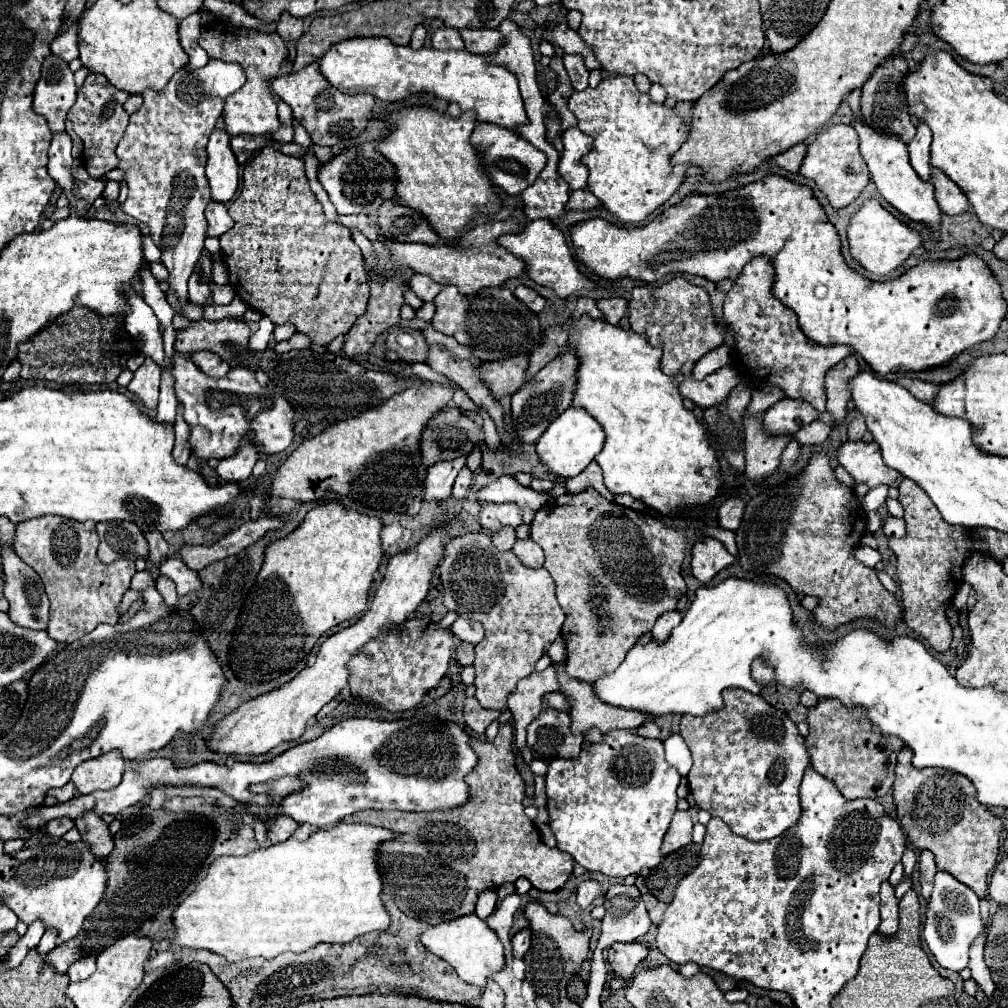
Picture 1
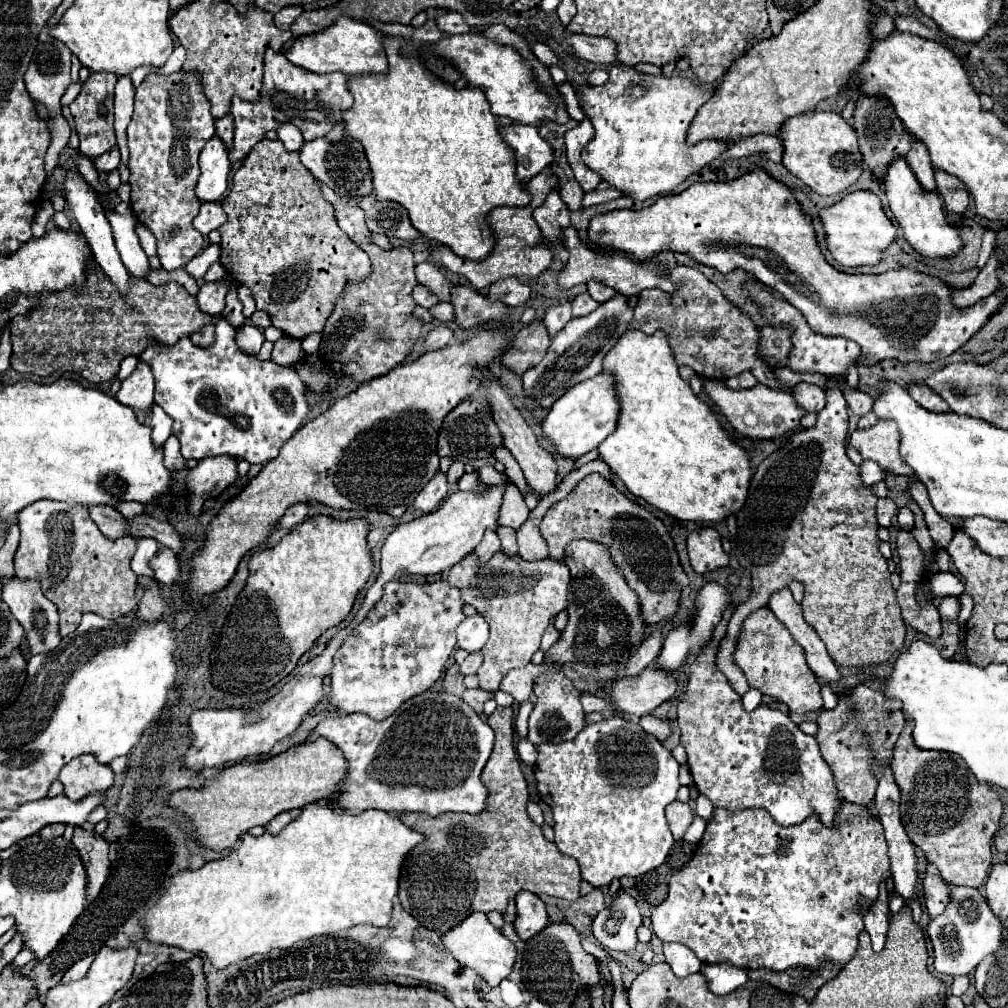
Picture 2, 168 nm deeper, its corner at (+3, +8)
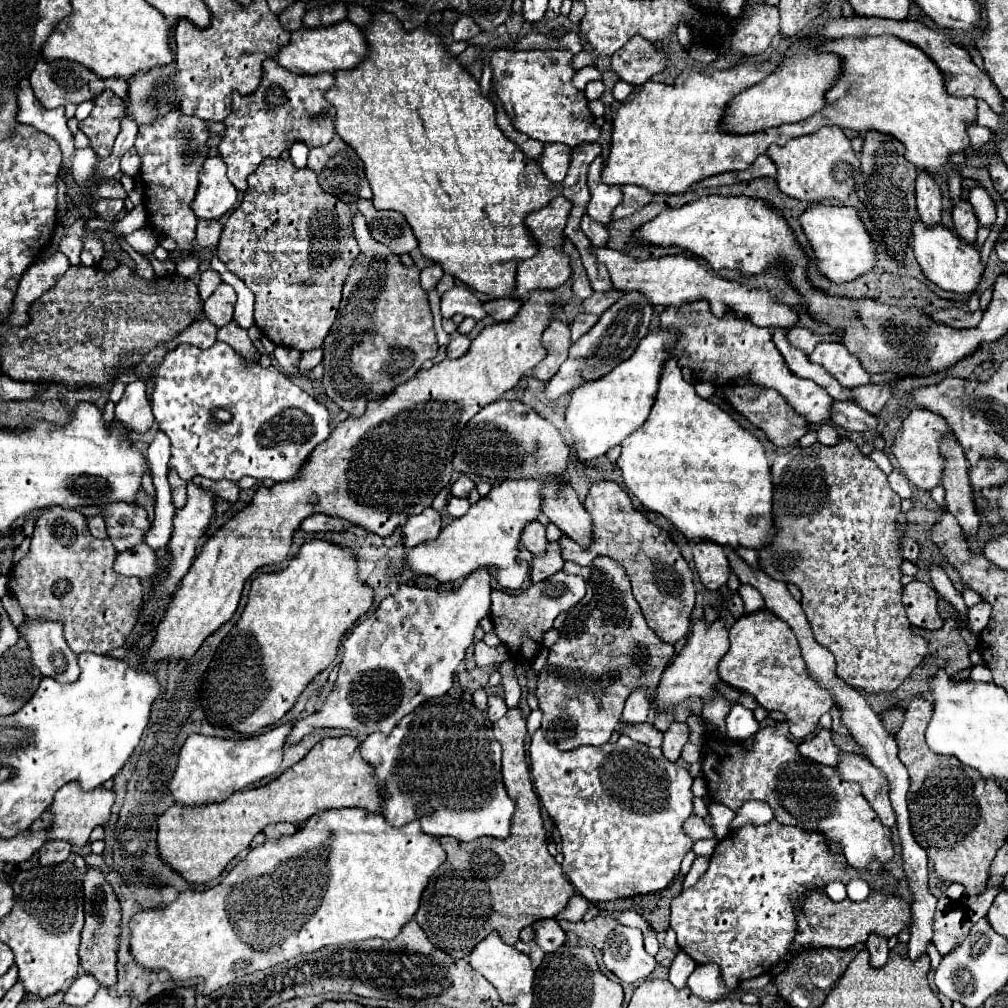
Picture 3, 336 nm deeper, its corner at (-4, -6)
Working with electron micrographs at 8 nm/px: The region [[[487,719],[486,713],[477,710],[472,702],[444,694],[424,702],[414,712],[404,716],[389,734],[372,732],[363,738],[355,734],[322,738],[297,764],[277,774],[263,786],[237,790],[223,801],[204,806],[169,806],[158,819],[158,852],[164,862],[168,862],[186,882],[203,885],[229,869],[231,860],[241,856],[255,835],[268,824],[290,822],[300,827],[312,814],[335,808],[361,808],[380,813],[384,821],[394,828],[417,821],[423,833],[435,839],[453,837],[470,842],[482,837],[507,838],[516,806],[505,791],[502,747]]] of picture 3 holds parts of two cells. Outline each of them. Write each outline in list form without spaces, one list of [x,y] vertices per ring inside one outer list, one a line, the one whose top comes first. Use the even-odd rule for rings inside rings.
[[[444,694],[404,716],[391,733],[363,736],[358,749],[373,768],[384,821],[394,828],[417,821],[435,839],[507,838],[516,806],[505,791],[502,747],[487,719],[472,702]]]
[[[355,734],[343,735],[340,738],[322,738],[297,764],[277,774],[272,781],[263,786],[237,790],[223,801],[211,802],[204,806],[185,807],[172,804],[158,819],[157,846],[161,858],[185,878],[186,882],[203,885],[219,877],[225,869],[229,869],[231,860],[241,856],[243,851],[249,848],[255,835],[262,832],[268,824],[290,822],[295,827],[300,827],[312,814],[335,808],[361,808],[367,812],[380,813],[382,803],[377,781],[373,768],[359,753],[360,741],[361,738]]]

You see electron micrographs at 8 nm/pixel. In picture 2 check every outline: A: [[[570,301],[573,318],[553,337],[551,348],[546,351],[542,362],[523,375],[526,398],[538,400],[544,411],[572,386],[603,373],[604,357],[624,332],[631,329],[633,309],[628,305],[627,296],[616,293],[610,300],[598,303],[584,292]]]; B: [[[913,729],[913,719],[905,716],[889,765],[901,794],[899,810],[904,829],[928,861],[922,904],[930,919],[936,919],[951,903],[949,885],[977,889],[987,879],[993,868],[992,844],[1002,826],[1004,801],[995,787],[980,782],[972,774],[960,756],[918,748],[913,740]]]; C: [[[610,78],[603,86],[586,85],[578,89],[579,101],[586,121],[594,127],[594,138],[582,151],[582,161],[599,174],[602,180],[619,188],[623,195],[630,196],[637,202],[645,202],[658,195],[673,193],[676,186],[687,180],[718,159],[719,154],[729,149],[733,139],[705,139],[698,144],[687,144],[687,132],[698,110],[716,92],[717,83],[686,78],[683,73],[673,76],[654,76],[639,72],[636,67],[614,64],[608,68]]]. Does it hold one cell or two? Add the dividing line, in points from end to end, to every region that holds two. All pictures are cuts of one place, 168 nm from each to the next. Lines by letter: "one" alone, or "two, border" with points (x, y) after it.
A: two, border (598, 303), (588, 313), (573, 317)
B: two, border (928, 863), (931, 863), (949, 884)
C: one

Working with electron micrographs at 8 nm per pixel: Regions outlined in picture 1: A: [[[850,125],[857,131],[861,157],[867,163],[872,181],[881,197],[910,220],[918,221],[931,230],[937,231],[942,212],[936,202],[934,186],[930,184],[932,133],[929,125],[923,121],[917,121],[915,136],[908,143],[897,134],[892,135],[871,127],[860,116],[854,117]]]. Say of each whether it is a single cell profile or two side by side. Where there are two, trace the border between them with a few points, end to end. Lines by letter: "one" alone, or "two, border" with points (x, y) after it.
A: two, border (908, 143), (907, 151), (912, 169), (922, 179), (929, 181)

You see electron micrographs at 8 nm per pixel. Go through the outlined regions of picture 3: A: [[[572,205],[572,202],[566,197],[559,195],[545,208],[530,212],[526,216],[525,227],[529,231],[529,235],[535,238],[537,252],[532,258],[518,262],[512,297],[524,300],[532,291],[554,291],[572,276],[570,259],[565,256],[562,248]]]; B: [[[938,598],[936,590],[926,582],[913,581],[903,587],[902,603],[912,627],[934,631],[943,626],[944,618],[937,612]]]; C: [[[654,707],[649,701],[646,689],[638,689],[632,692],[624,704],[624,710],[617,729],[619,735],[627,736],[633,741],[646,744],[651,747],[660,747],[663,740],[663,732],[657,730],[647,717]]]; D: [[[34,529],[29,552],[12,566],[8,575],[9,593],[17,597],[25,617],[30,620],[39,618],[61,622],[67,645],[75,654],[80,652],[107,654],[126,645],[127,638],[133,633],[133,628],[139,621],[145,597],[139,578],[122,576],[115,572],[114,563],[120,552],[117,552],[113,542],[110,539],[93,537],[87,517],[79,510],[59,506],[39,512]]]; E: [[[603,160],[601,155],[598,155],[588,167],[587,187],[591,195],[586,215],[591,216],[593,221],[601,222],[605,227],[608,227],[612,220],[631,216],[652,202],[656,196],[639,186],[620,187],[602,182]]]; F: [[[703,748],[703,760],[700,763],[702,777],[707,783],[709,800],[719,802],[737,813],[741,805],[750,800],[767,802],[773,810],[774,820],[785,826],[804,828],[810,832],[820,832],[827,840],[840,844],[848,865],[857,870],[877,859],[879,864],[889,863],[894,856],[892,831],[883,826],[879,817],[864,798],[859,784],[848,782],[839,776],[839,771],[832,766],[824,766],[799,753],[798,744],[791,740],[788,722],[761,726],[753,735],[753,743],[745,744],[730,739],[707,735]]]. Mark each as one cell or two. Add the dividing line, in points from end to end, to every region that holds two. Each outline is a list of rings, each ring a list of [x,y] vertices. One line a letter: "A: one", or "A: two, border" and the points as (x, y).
A: one
B: one
C: two, border (621, 721), (626, 721), (630, 724), (640, 724), (645, 720), (648, 721)
D: one
E: two, border (622, 187), (621, 200), (611, 212), (612, 219)
F: one

